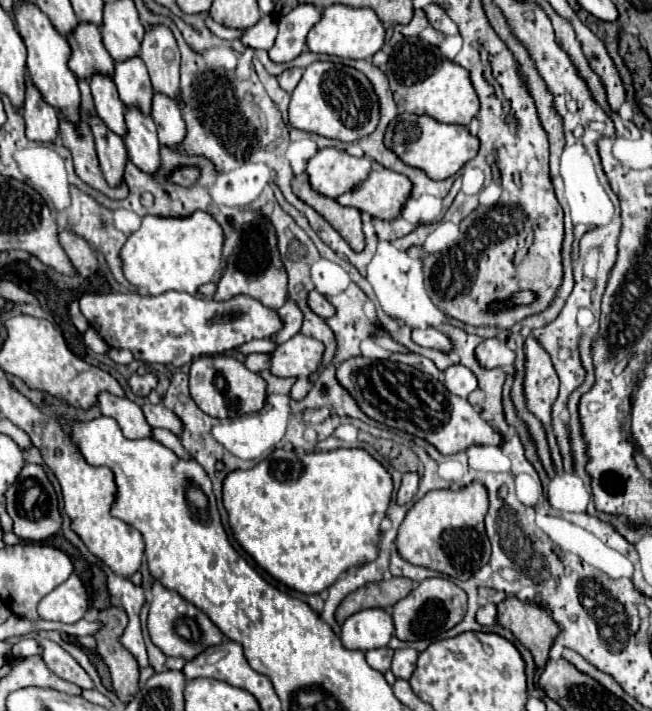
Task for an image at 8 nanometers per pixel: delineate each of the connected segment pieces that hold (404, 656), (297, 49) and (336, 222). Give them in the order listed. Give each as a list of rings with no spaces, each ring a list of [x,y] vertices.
[[[401,648],[401,650],[395,650],[391,672],[395,674],[395,678],[409,680],[415,670],[415,664],[417,664],[417,652],[413,648]]]
[[[299,4],[297,8],[293,8],[293,12],[277,22],[279,34],[275,38],[275,44],[267,50],[269,58],[277,64],[285,64],[297,58],[305,48],[307,32],[319,22],[319,18],[321,10],[311,4]]]
[[[305,172],[295,176],[291,186],[295,196],[301,198],[311,208],[315,208],[345,238],[345,242],[355,252],[361,252],[365,248],[365,236],[361,230],[361,212],[357,208],[345,208],[337,204],[337,200],[313,192],[313,188],[309,188],[309,178],[305,176]]]

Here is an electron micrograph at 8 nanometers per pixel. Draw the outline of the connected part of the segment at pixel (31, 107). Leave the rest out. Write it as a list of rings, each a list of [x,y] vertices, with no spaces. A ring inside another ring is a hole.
[[[27,80],[25,108],[23,108],[27,138],[33,142],[55,142],[59,132],[59,116],[55,108],[49,108],[45,100],[41,100],[41,92],[33,88]]]

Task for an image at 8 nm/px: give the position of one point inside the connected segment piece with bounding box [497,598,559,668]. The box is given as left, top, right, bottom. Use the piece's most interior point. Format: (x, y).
(531, 625)

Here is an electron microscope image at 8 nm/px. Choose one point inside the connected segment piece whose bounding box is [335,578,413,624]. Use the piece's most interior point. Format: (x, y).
(383, 595)

